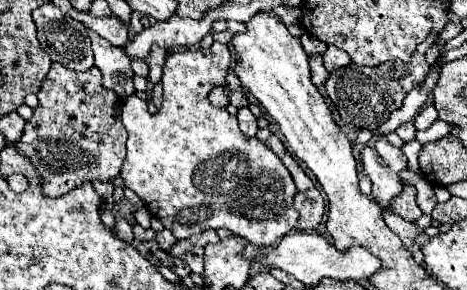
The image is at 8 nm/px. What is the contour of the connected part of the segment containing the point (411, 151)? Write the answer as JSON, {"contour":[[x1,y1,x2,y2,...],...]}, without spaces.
{"contour":[[416,139,410,141,410,143,404,143,404,145,402,145,402,153,404,153,406,159,408,159,408,167,414,169,414,171,420,171,420,169,418,169,418,153,420,153,420,145,416,143]]}

